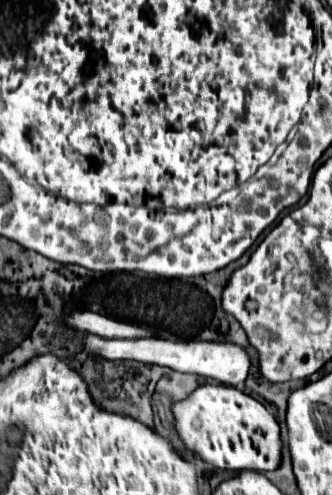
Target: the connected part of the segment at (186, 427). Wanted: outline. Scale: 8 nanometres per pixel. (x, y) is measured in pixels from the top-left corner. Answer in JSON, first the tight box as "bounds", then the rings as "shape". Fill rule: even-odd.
{"bounds":[172,385,282,471],"shape":[[[202,385],[188,399],[172,405],[172,413],[176,417],[176,431],[184,443],[184,447],[194,447],[194,451],[208,463],[220,469],[252,469],[252,471],[274,471],[282,463],[282,437],[280,425],[274,415],[254,397],[224,385]]]}

